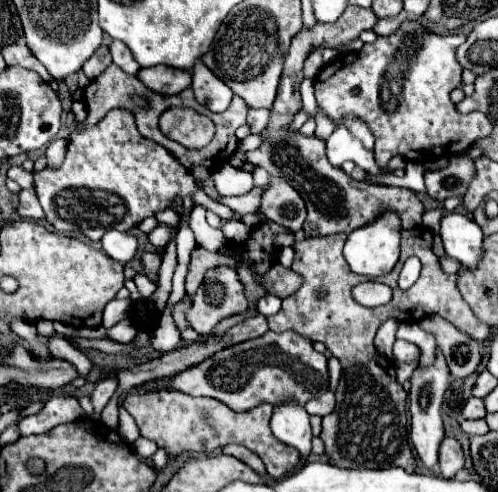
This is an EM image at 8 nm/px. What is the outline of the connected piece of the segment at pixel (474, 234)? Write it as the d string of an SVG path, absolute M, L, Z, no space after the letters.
M446 212L440 222L440 238L448 256L456 258L464 268L476 266L482 256L480 226L460 212Z

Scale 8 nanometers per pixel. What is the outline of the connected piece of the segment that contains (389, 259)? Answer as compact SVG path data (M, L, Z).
M386 210L382 216L378 216L368 226L362 226L354 230L352 234L348 234L348 240L344 246L344 258L348 266L352 268L352 272L364 274L364 276L388 274L400 258L400 232L402 232L400 216L396 212L392 214L390 210Z

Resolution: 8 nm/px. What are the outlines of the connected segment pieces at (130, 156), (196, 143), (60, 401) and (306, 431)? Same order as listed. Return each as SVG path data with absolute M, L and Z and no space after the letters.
M110 110L104 120L100 120L94 128L72 132L68 150L64 156L64 162L60 168L44 168L40 172L34 172L34 188L36 196L40 200L40 206L46 214L46 220L58 230L58 232L80 232L88 236L92 242L100 242L102 236L108 230L132 230L138 226L140 220L154 216L156 210L170 208L170 202L174 202L176 196L192 196L196 204L206 206L208 210L216 213L222 219L228 219L234 212L226 205L214 202L212 198L204 194L204 190L198 190L194 184L194 176L178 164L178 160L160 144L146 140L142 134L138 134L138 128L134 126L134 116L128 110Z
M170 108L160 118L160 130L184 148L204 148L214 138L214 122L192 108Z
M52 396L50 400L46 400L44 408L38 414L26 416L20 422L20 432L22 432L22 436L46 434L52 428L66 424L66 422L74 422L78 418L84 418L84 410L80 408L76 398L72 398L72 396Z
M282 402L280 406L274 406L274 414L270 420L272 434L284 442L294 446L302 456L310 454L310 414L304 410L304 406L296 402Z

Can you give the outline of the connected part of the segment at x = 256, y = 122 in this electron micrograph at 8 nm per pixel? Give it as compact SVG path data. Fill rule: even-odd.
M250 110L248 118L246 118L246 124L252 130L250 134L260 134L266 128L268 118L270 118L270 110Z

